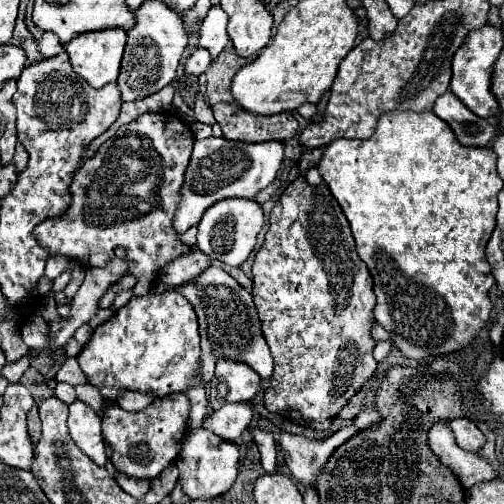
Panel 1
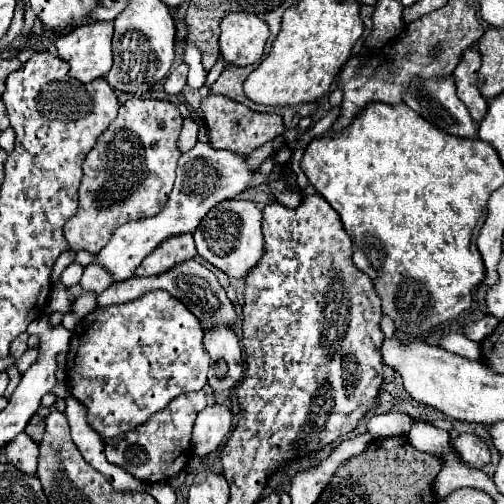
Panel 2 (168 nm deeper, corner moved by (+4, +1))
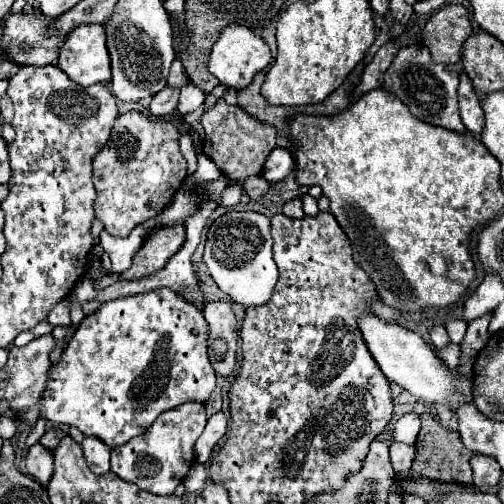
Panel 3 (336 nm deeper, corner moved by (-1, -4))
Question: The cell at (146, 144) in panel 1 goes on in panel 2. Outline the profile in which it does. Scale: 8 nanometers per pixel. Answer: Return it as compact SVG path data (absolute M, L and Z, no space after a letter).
M131 98L119 108L119 116L109 124L109 128L97 138L97 144L91 148L83 162L83 178L79 186L79 208L77 214L71 216L63 228L63 234L69 242L71 250L87 250L97 254L113 236L115 228L131 222L155 216L163 210L175 182L175 166L181 156L177 146L181 134L183 118L167 100L141 100Z

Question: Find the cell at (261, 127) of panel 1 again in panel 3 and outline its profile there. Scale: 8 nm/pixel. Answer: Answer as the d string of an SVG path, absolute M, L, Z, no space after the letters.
M224 99L216 103L210 111L202 115L202 125L206 131L202 151L218 165L218 169L232 179L246 179L250 175L260 175L266 157L276 147L276 129L250 117L242 107L228 105Z

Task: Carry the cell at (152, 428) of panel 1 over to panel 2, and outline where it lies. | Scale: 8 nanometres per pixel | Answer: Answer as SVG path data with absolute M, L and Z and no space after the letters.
M199 390L197 394L181 394L173 398L173 402L165 410L161 410L161 414L153 414L149 422L143 422L141 426L117 436L115 440L105 442L107 460L125 466L125 470L129 470L135 478L141 478L149 484L177 476L191 458L191 428L195 416L205 406L207 402L203 390Z

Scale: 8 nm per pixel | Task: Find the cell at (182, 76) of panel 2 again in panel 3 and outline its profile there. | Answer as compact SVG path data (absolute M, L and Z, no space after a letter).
M164 87L150 103L150 115L154 117L166 117L170 115L178 105L178 89L170 89L170 87Z

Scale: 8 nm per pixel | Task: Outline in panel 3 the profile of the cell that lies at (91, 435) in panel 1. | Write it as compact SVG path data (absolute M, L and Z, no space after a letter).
M86 437L82 441L82 449L84 449L84 457L86 457L90 471L94 471L98 475L110 471L110 451L112 449L106 447L106 443Z

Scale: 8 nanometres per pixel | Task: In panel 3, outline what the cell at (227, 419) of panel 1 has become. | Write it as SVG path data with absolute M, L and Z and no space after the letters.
M220 411L214 413L214 415L210 415L204 433L196 441L196 453L198 455L208 455L212 451L212 447L224 437L226 427L228 427L228 419Z

